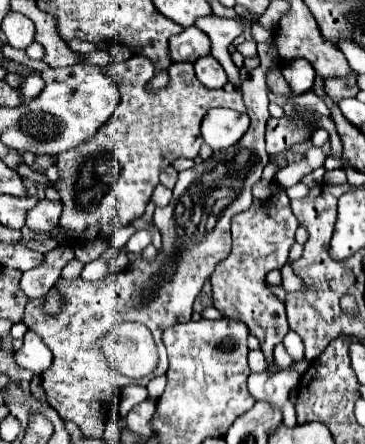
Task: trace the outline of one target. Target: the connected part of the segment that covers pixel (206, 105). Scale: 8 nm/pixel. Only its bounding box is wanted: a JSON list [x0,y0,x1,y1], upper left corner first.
[57,55,245,241]

